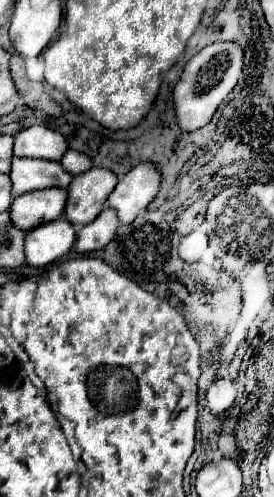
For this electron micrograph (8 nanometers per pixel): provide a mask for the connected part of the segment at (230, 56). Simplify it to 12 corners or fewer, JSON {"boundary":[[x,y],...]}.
{"boundary":[[236,42],[202,48],[174,88],[182,130],[206,126],[238,84]]}

